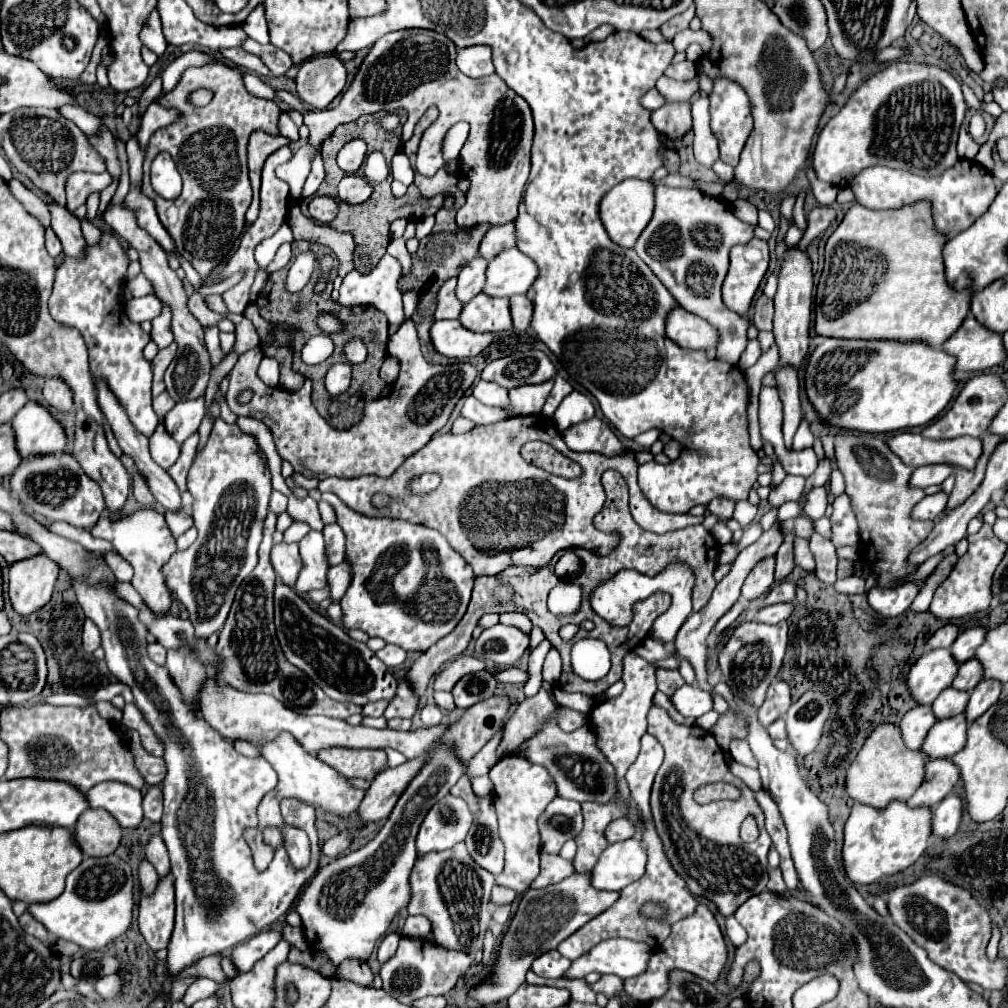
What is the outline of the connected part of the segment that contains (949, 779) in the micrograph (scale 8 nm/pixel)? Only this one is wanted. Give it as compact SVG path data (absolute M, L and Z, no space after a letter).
M937 759L925 763L925 781L915 791L907 805L911 807L935 807L943 801L959 781L959 769L951 763L951 759Z

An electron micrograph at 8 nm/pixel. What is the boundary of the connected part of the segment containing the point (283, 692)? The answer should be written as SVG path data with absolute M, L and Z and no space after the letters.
M269 513L265 519L265 531L263 531L263 543L259 547L259 563L251 571L251 575L239 585L231 613L219 633L219 643L215 649L227 657L227 665L219 671L221 681L227 681L239 691L245 693L267 693L279 699L283 705L287 705L295 713L303 715L325 715L335 719L347 719L353 713L361 713L359 705L351 703L337 703L329 699L303 671L299 671L295 665L291 665L275 637L275 625L273 625L273 589L275 589L275 571L269 561L269 551L273 547L271 535L275 533L275 521L277 515Z

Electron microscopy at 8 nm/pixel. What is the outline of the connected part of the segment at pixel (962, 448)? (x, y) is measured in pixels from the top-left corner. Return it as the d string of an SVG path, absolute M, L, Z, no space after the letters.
M897 433L887 445L895 455L901 457L905 465L921 467L933 463L945 463L961 469L975 469L979 457L983 455L983 445L979 437L955 437L945 441L925 439L919 433Z

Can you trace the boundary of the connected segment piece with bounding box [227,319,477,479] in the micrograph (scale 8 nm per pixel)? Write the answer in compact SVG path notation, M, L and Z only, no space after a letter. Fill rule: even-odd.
M409 319L401 325L401 329L389 339L387 343L387 353L397 355L400 361L400 373L397 381L391 387L389 397L381 397L377 401L369 401L365 405L365 413L359 423L355 423L351 429L339 431L333 429L315 409L311 403L311 381L305 379L305 385L297 393L289 393L281 387L267 387L259 377L257 377L257 367L259 367L259 349L251 349L239 357L235 367L229 371L229 391L227 391L227 405L229 409L239 415L239 417L257 417L267 423L267 427L273 433L275 449L283 461L289 461L295 471L299 471L305 477L315 477L325 479L329 475L335 477L361 477L361 475L377 475L377 477L391 477L393 471L415 451L419 451L431 437L437 433L441 427L445 427L455 403L461 399L465 389L469 389L477 377L477 369L469 363L453 363L453 365L431 365L425 361L421 355L419 347L419 337L415 331L415 323ZM241 391L253 391L253 399L245 405L237 401Z

